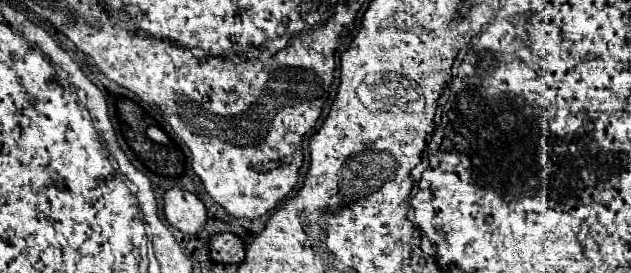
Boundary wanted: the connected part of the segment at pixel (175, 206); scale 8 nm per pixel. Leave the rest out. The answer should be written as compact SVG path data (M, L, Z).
M170 187L164 193L164 215L168 223L184 233L196 233L206 223L204 203L190 191Z

